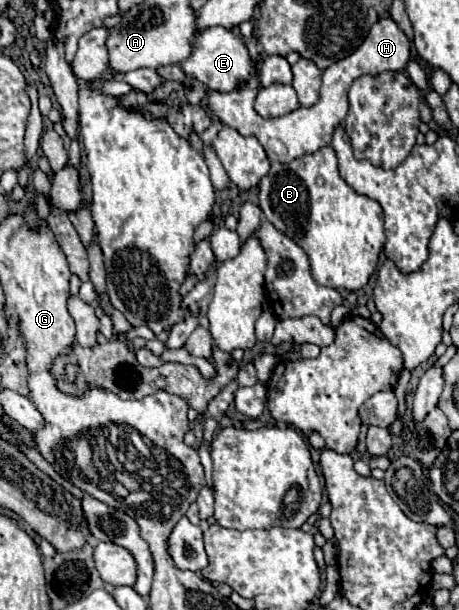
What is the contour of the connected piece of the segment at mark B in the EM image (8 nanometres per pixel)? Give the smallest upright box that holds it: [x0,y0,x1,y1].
[259,146,385,290]

